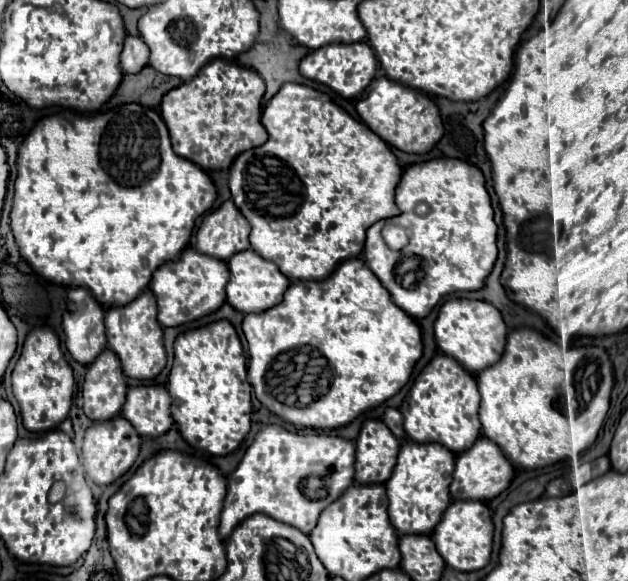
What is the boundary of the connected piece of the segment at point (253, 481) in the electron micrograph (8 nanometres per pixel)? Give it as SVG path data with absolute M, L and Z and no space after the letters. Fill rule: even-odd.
M266 425L248 447L240 465L228 475L228 493L220 515L220 537L230 537L232 529L248 515L266 513L276 521L288 523L302 533L316 527L320 511L338 499L346 487L354 483L354 441L328 433L296 433L280 425ZM308 477L318 477L326 489L326 497L308 497L302 483Z

